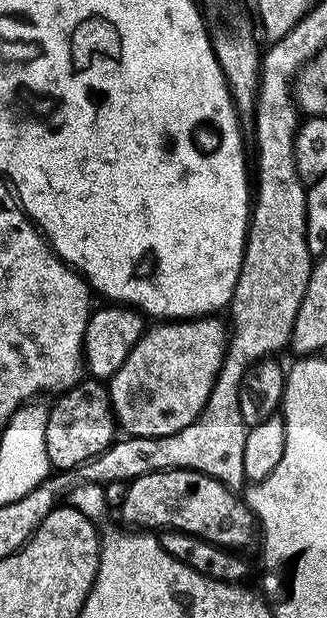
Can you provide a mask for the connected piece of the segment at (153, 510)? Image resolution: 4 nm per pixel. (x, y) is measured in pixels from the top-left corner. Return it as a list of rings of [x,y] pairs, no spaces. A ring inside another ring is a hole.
[[[169,469],[140,476],[127,485],[120,513],[127,527],[192,534],[230,552],[246,552],[256,542],[256,519],[249,506],[220,480],[200,471]]]

